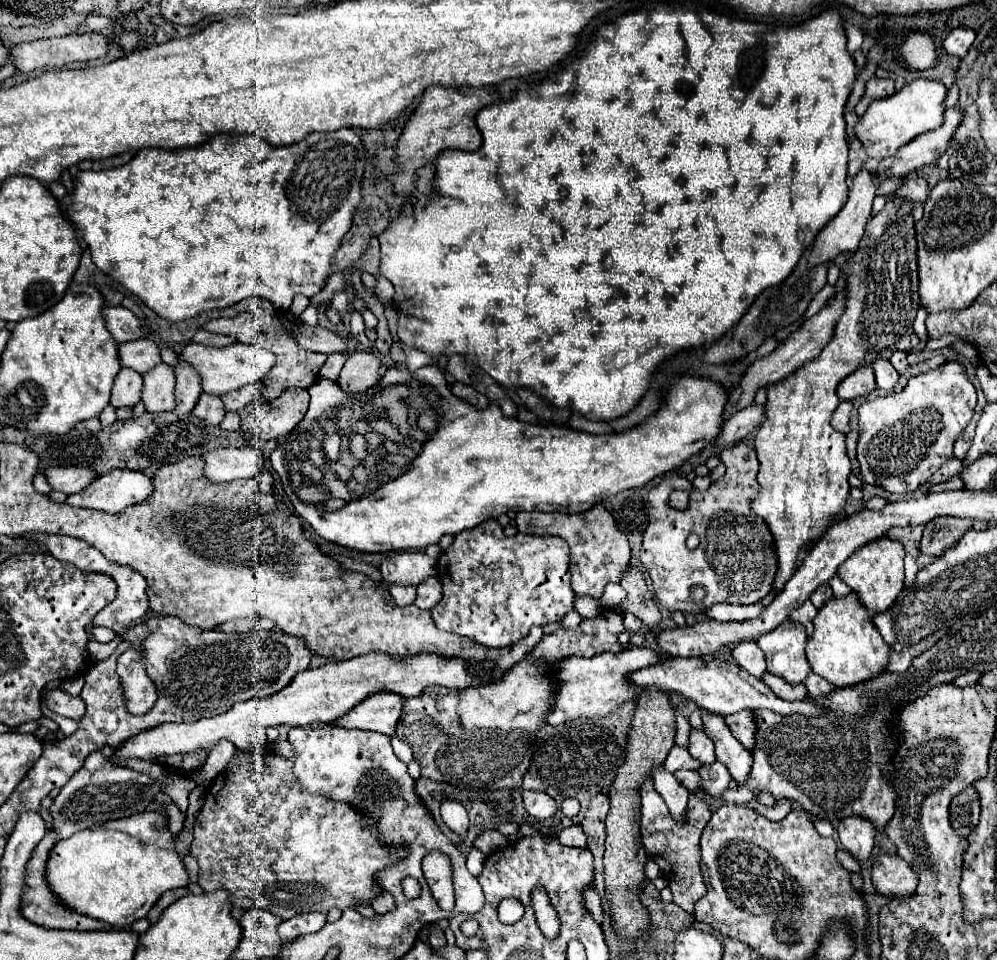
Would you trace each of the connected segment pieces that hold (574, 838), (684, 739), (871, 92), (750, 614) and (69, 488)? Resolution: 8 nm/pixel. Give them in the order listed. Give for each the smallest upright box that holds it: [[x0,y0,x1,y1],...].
[[558,825,588,847],[676,713,690,747],[856,77,896,117],[704,603,766,621],[46,467,96,495]]

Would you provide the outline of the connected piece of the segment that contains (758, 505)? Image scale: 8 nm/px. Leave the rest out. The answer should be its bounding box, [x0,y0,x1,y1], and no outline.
[752,173,928,593]

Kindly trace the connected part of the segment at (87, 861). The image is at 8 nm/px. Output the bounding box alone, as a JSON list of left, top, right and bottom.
[46,811,190,927]

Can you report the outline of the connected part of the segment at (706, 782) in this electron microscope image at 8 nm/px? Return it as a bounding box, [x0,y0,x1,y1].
[698,761,730,799]

